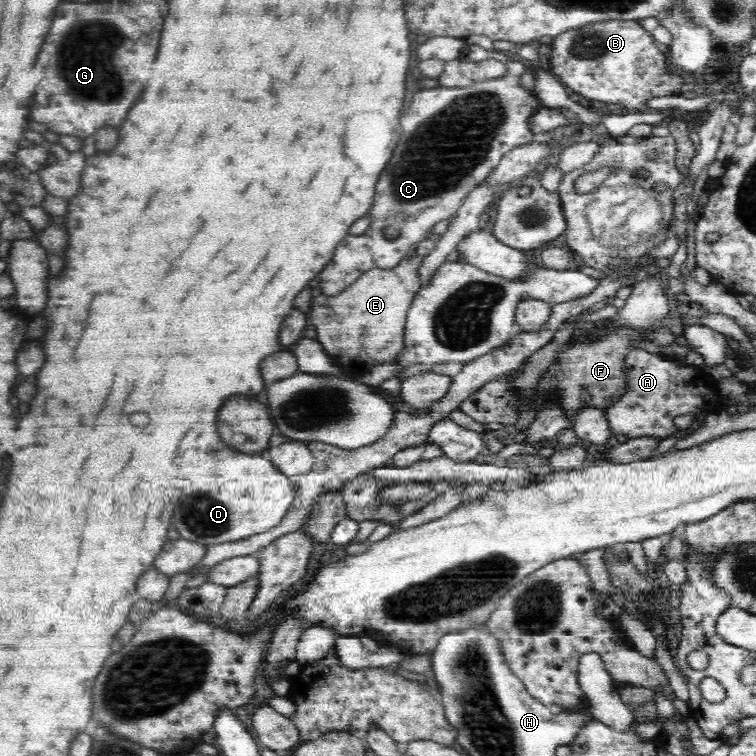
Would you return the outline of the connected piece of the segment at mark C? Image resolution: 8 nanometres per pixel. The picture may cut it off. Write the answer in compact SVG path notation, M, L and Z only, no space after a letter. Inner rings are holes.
M466 44L461 48L461 50L462 52L459 58L462 57L462 59L471 60L472 62L482 62L484 60L497 60L497 62L501 62L502 65L505 65L505 74L502 74L502 76L498 78L484 79L480 82L475 82L474 84L471 84L465 88L446 89L439 86L437 88L424 89L422 92L418 92L418 94L412 98L412 104L410 104L408 112L404 112L404 114L402 114L402 118L400 118L402 134L396 146L398 150L394 150L394 158L390 158L390 166L386 166L386 174L382 174L382 178L378 180L375 186L374 200L371 209L368 212L371 218L371 225L362 234L350 234L350 238L346 238L346 242L344 242L344 244L338 244L338 248L336 248L336 252L334 252L334 256L331 258L330 264L324 268L324 272L322 272L322 274L319 274L319 287L322 289L322 295L334 296L334 294L340 294L342 290L346 290L346 287L349 287L363 272L370 270L372 267L391 269L392 267L396 266L402 259L408 258L412 253L414 246L418 242L426 238L433 237L430 230L436 223L444 222L446 219L450 219L455 216L457 210L460 208L460 205L463 203L463 200L466 198L466 195L471 190L474 190L475 186L478 186L488 177L488 174L490 174L490 172L496 168L497 163L507 152L510 152L510 150L512 150L514 147L533 142L533 133L528 129L527 120L530 118L530 116L532 116L532 114L534 114L534 112L546 106L541 104L534 92L525 90L521 87L520 83L518 83L520 76L526 72L524 69L524 63L520 61L519 57L510 58L504 55L502 51L489 51L478 45ZM390 224L396 224L398 225L398 228L400 228L400 236L398 236L396 240L386 240L386 238L382 236L382 230L384 230L386 226L390 226Z

